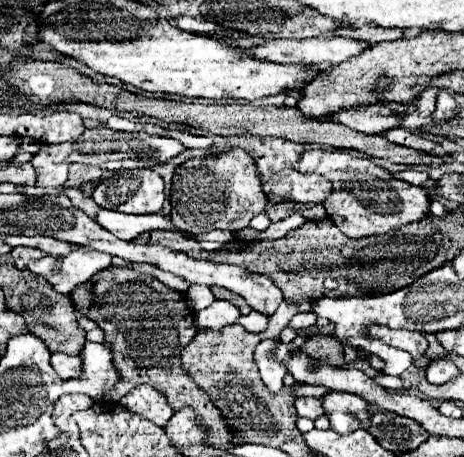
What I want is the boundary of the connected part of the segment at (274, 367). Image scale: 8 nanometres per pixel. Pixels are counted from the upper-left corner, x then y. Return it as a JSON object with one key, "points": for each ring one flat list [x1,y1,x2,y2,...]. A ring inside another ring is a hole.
{"points":[[262,340,262,342,256,346,256,354,254,354,256,364,258,364,258,370,260,370,260,376,262,376,262,380,264,380,264,384,268,386,270,392,278,392,278,390,284,388,282,378,284,378,284,374,286,374,286,366,284,366,284,364,280,364,280,362,276,362,276,360,272,362,270,358,266,358,266,356,268,356,266,352,272,348,274,342,276,342,276,340]]}

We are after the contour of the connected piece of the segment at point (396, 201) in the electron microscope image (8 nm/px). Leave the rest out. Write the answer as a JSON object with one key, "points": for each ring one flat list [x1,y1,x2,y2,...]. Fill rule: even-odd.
{"points":[[308,150,298,160,296,168,298,168,298,172,310,172,310,170,318,172,318,174,326,176,334,184,334,190,332,190,330,198,324,200,324,208,328,212,328,218,348,238,364,238,364,236,372,236,372,234,386,234,386,232,402,228,406,224,420,222,430,212,430,194,424,188,412,186,412,184,408,184,404,180,396,180,388,170,376,166,372,160,360,158,360,156,352,156,346,150]]}

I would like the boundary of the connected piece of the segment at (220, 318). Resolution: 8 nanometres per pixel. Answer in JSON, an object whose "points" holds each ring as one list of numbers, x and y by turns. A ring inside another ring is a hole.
{"points":[[216,300,212,306,208,306,208,308,195,313,194,326,198,331,222,330,224,326,236,324,238,318,240,318,240,310,232,302,228,302,228,300]]}

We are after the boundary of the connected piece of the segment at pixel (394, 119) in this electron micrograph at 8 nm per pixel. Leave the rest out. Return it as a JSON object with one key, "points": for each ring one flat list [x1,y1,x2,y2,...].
{"points":[[386,104,340,110,332,118,334,122,340,122,352,130,362,130,366,134,384,134,386,130,392,130,402,122,402,118]]}

